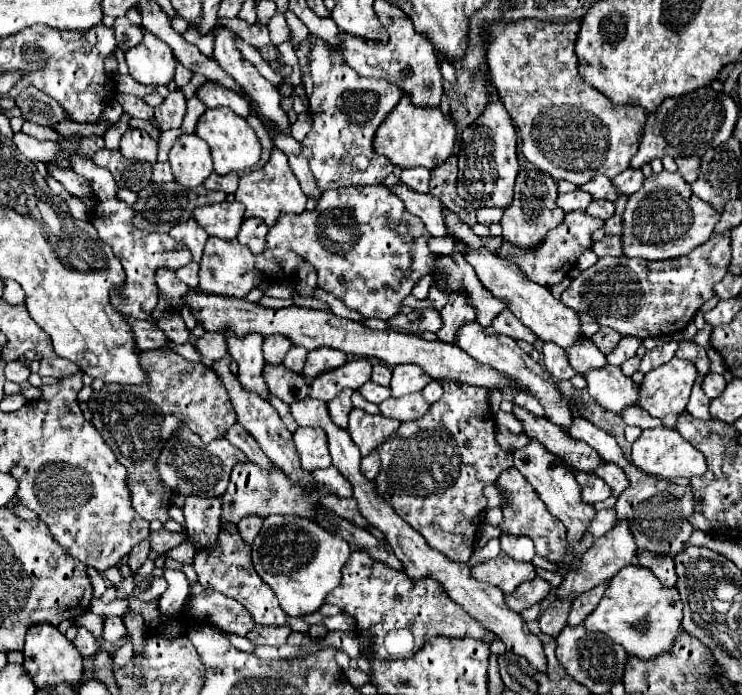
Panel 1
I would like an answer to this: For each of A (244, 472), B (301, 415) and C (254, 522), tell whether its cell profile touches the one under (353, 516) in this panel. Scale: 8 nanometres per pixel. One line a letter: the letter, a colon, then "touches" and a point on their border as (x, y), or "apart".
A: touches (318, 501)
B: touches (359, 509)
C: apart

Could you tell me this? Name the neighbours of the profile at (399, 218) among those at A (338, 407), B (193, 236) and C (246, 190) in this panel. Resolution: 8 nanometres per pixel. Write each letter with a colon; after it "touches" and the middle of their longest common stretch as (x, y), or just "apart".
A: apart
B: touches (203, 249)
C: touches (285, 214)

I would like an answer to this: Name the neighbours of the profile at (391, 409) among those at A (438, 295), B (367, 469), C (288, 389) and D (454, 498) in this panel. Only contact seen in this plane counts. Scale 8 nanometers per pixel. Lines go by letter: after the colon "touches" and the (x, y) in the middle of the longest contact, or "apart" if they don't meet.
A: apart
B: apart
C: apart
D: touches (418, 417)

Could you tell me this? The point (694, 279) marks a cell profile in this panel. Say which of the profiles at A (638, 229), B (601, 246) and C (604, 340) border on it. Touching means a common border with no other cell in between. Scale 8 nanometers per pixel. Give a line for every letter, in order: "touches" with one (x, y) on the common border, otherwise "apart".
A: touches (669, 258)
B: touches (611, 255)
C: touches (612, 328)

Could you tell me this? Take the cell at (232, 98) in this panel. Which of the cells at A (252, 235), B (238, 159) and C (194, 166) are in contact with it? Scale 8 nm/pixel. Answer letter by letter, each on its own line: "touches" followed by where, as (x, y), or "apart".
A: apart
B: touches (230, 108)
C: apart

